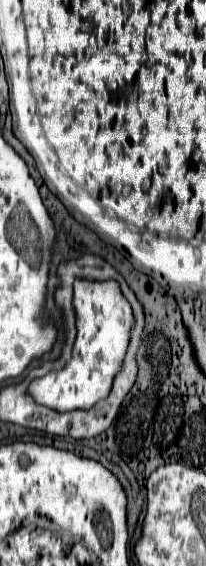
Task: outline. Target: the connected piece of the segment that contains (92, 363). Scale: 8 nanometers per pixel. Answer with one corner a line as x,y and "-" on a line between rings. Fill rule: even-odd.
76,280
74,308
76,308
76,326
78,326
78,336
72,352
74,360
66,364
66,370
50,372
44,378
38,378
30,384
30,394
40,404
58,412
68,412
78,408
88,410
94,406
94,402
106,398
110,392
110,384
120,370
130,340
132,310
126,298
122,296
122,292
118,290
116,282
-
66,372
68,372
68,380
66,380

